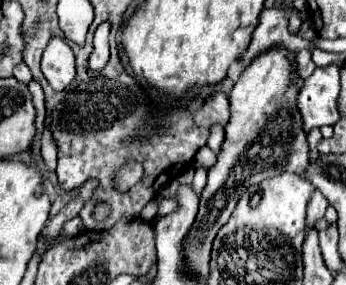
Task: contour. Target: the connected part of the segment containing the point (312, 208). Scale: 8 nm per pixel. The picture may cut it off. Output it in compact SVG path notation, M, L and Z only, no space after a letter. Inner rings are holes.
M314 190L314 192L312 192L312 198L310 198L310 202L308 202L308 218L306 218L308 226L314 226L314 222L324 216L326 206L328 206L328 200L324 198L324 194L318 192L318 190Z

